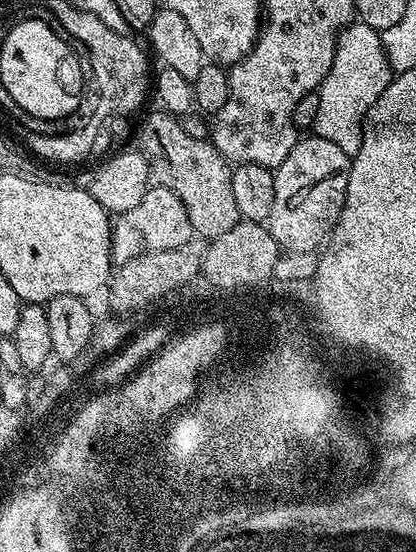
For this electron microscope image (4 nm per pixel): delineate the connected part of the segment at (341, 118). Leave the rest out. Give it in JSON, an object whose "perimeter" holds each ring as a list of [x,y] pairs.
{"perimeter":[[[359,19],[346,25],[337,35],[337,50],[331,71],[323,79],[317,93],[319,115],[315,115],[312,132],[323,139],[331,139],[331,143],[335,143],[335,147],[340,147],[345,153],[357,153],[361,146],[363,122],[394,76],[380,32],[367,27]]]}

